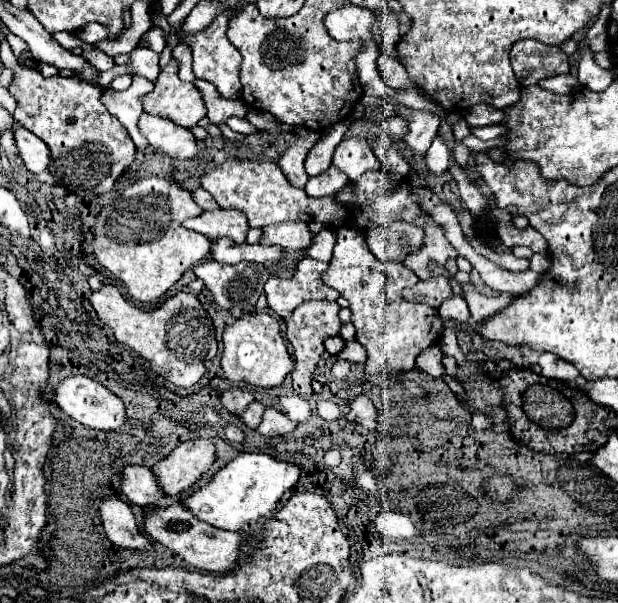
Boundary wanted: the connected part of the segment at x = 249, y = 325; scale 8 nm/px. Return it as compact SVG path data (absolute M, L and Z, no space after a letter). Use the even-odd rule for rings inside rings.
M266 312L242 314L224 328L222 342L224 342L224 352L220 364L224 376L232 382L250 382L254 386L270 388L270 386L280 386L284 378L294 370L294 360L288 354L286 340L280 332L280 324L272 314Z

